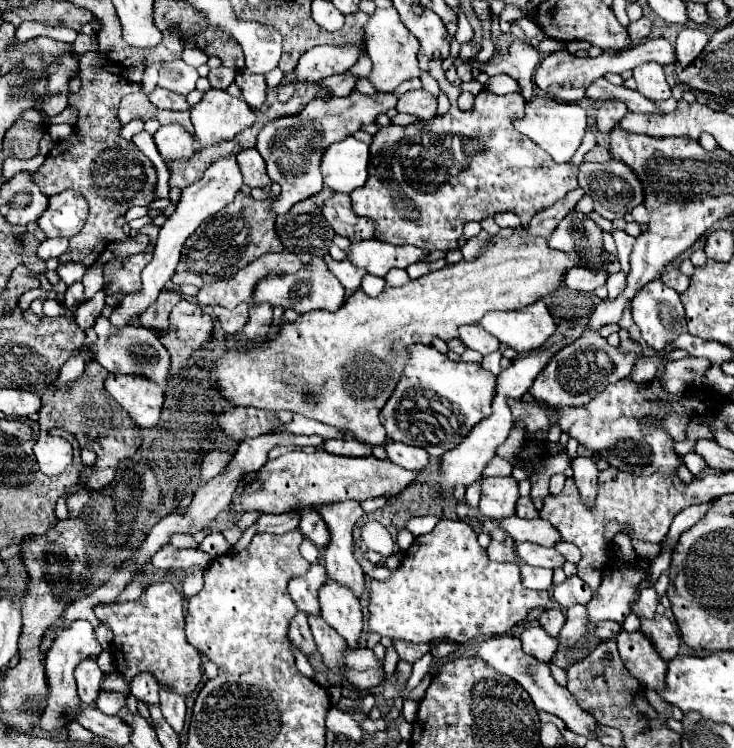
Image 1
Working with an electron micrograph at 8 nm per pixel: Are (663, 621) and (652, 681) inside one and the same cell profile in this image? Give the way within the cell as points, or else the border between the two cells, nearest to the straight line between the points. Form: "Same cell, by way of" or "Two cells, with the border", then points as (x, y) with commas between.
Two cells, with the border (641, 629), (641, 632), (653, 641), (661, 658), (668, 663)

